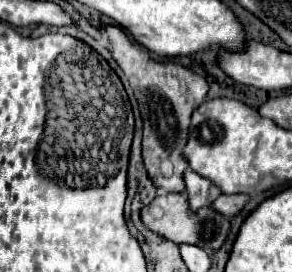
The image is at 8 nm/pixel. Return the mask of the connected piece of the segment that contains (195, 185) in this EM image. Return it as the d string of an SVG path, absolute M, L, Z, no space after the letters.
M192 169L186 171L186 195L190 201L190 209L200 209L200 207L212 207L212 203L222 195L220 187L216 187L210 179L194 173Z

